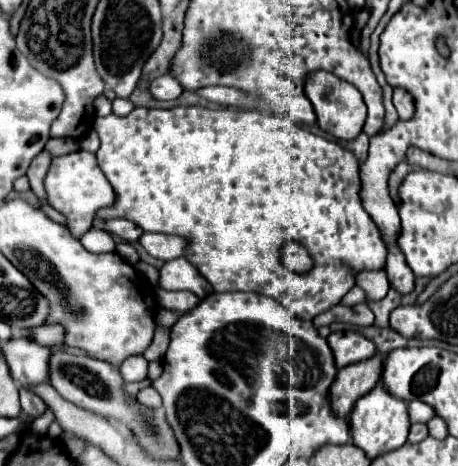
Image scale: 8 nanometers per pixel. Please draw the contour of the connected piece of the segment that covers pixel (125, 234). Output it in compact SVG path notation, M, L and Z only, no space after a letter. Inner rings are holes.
M116 218L116 220L100 220L96 226L98 226L100 230L114 232L114 234L118 234L120 238L124 238L124 240L128 240L128 242L136 242L136 240L140 240L140 236L144 234L144 230L142 230L140 226L136 226L134 222L130 222L130 220L120 220L120 218Z

